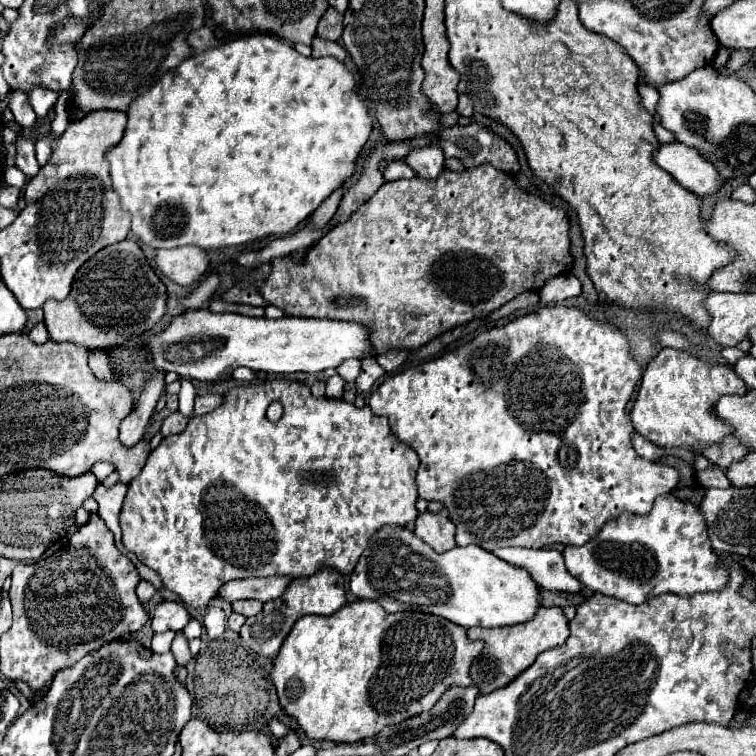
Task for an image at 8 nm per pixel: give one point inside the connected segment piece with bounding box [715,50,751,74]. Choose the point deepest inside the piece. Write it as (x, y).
(739, 57)

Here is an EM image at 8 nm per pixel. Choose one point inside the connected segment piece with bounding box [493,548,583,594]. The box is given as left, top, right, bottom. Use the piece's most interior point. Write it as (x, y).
(546, 566)

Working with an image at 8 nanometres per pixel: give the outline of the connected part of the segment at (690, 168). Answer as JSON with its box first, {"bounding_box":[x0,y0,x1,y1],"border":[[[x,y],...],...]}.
{"bounding_box":[653,142,721,196],"border":[[[681,142],[661,144],[653,152],[653,158],[665,172],[669,172],[677,182],[681,182],[683,188],[697,196],[713,194],[721,186],[713,164],[707,162],[697,150]]]}

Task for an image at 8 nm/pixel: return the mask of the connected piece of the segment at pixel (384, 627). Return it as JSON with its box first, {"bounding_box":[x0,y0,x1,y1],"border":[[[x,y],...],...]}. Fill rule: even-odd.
{"bounding_box":[271,600,483,744],"border":[[[357,600],[331,616],[301,616],[273,658],[271,678],[281,708],[309,738],[337,744],[359,742],[375,738],[385,726],[427,712],[451,684],[469,686],[471,664],[481,652],[483,642],[469,640],[467,630],[453,622],[423,612],[395,612],[391,616],[379,602]]]}

